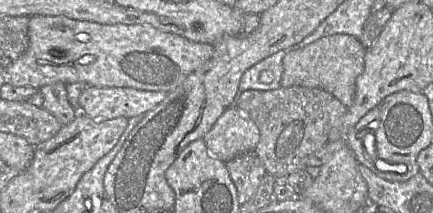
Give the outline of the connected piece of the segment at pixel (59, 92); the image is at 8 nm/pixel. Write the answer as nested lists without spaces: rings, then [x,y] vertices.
[[[56,82],[39,89],[43,95],[42,107],[50,112],[62,126],[71,122],[79,112],[69,102],[66,86],[63,82]]]

